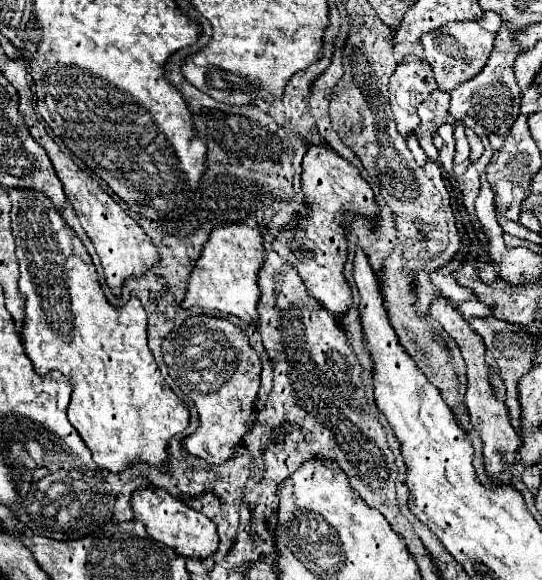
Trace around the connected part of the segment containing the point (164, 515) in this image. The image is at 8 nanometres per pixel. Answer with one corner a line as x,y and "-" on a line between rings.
145,486
145,488
135,490
131,496
131,510
133,510
133,518
145,524
147,534
153,540
159,540
161,544
169,546
171,550
175,550
177,554
181,554
185,558
199,558
201,560
201,558
211,556
217,550
219,540
217,540
215,524
205,514
175,500
163,488

